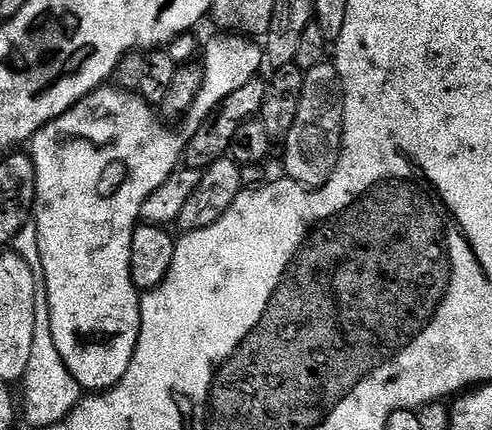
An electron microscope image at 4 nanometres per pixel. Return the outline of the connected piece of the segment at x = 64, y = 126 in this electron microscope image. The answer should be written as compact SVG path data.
M102 87L93 93L88 93L75 107L71 107L68 113L62 117L56 117L51 123L47 123L31 138L31 156L37 164L37 200L39 202L40 230L40 256L43 269L43 281L49 284L49 307L48 310L58 318L51 324L57 330L59 337L56 344L59 346L61 355L70 372L82 390L91 393L102 393L106 389L111 389L127 375L131 367L131 359L137 350L137 340L141 334L141 298L137 284L133 281L133 232L137 230L139 222L142 220L141 209L145 201L163 183L168 180L173 173L176 173L183 161L183 154L187 149L186 138L181 138L173 129L168 129L163 122L157 118L157 113L140 97L137 93L132 93L129 89L109 89Z

